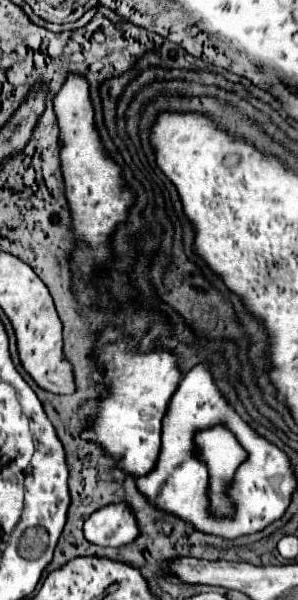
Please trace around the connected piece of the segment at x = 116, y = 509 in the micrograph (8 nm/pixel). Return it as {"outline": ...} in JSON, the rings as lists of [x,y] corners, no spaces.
{"outline":[[[108,504],[84,522],[84,538],[96,546],[124,546],[138,536],[134,514],[126,504]]]}

